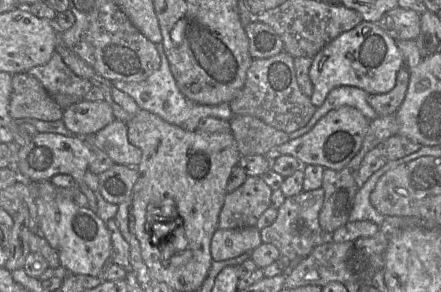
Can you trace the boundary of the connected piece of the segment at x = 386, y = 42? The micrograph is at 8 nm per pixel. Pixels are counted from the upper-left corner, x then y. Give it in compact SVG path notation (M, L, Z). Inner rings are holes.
M362 21L352 30L340 34L313 57L309 70L313 84L311 102L316 107L321 106L332 89L343 85L358 87L369 94L388 93L395 87L397 73L402 67L403 57L396 40L378 23Z

